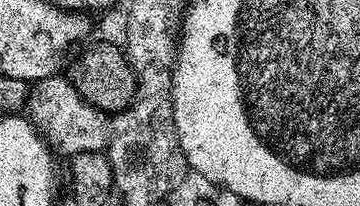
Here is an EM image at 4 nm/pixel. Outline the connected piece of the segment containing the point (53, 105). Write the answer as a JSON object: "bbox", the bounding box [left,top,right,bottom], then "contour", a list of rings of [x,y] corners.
{"bbox":[26,76,110,156],"contour":[[[57,76],[55,78],[44,78],[42,83],[42,90],[38,90],[38,96],[42,100],[42,104],[38,102],[26,102],[26,108],[38,108],[38,120],[30,120],[32,125],[39,130],[44,137],[44,141],[52,147],[57,155],[71,156],[78,152],[101,152],[107,147],[110,137],[110,122],[106,117],[104,111],[96,106],[89,104],[85,98],[80,95],[71,81],[67,77]]]}

